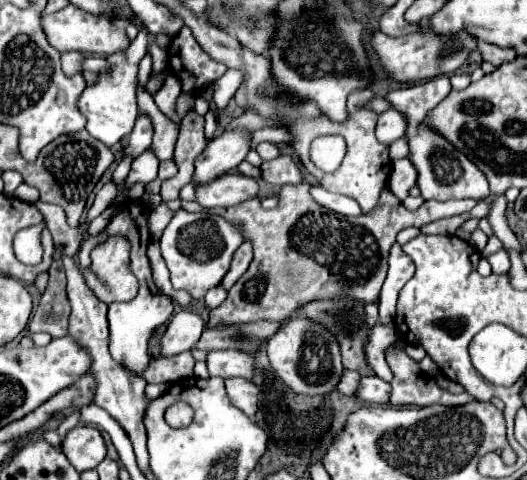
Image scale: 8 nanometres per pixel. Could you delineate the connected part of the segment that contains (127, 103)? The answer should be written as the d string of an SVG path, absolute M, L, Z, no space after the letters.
M142 29L138 33L138 37L130 43L130 47L126 47L124 51L114 53L114 55L108 57L108 61L112 65L112 73L110 75L98 75L98 83L88 85L84 89L80 101L78 101L80 111L88 119L86 131L108 147L116 145L122 137L128 137L128 133L132 133L132 129L134 129L136 115L138 115L136 73L138 73L140 59L146 55L146 43L148 43L148 31Z

